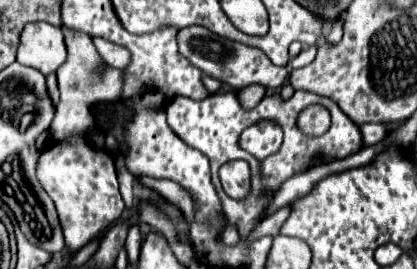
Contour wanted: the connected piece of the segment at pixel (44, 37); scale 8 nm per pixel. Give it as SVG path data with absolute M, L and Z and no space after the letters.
M31 22L23 28L19 36L17 62L31 66L43 74L55 72L61 62L65 62L67 50L63 42L63 32L47 22Z

